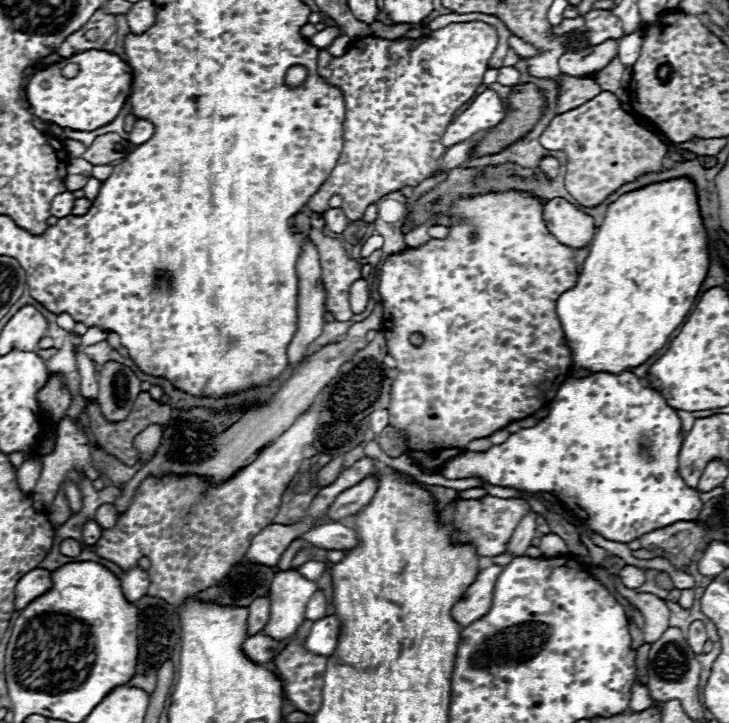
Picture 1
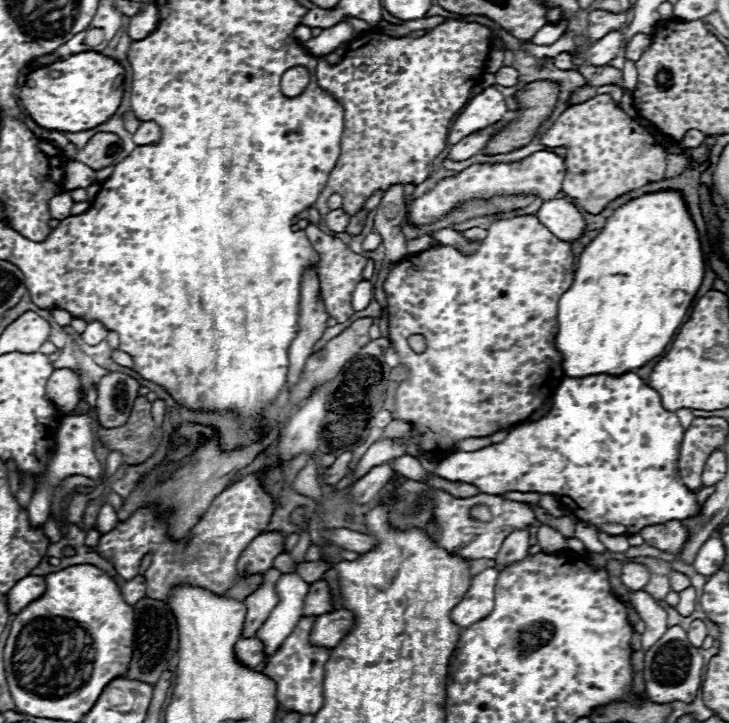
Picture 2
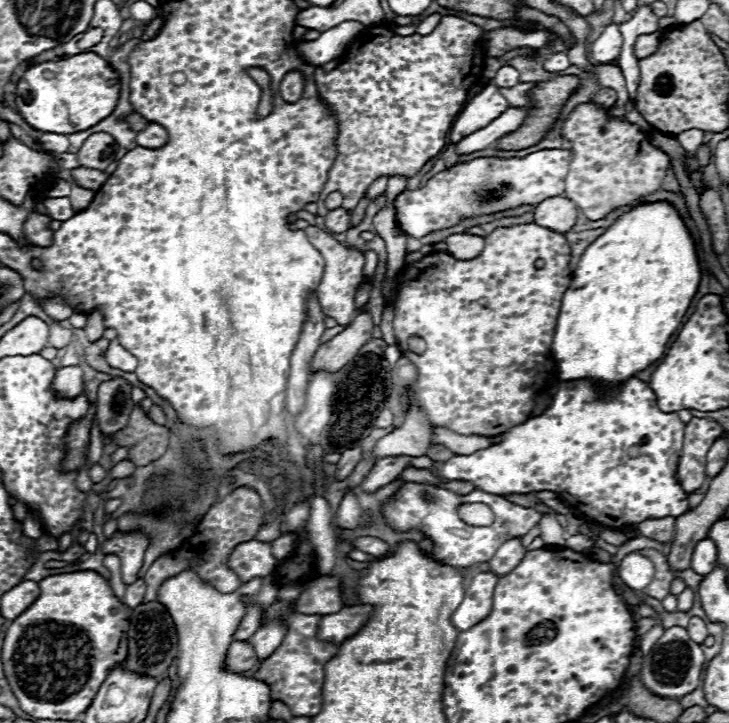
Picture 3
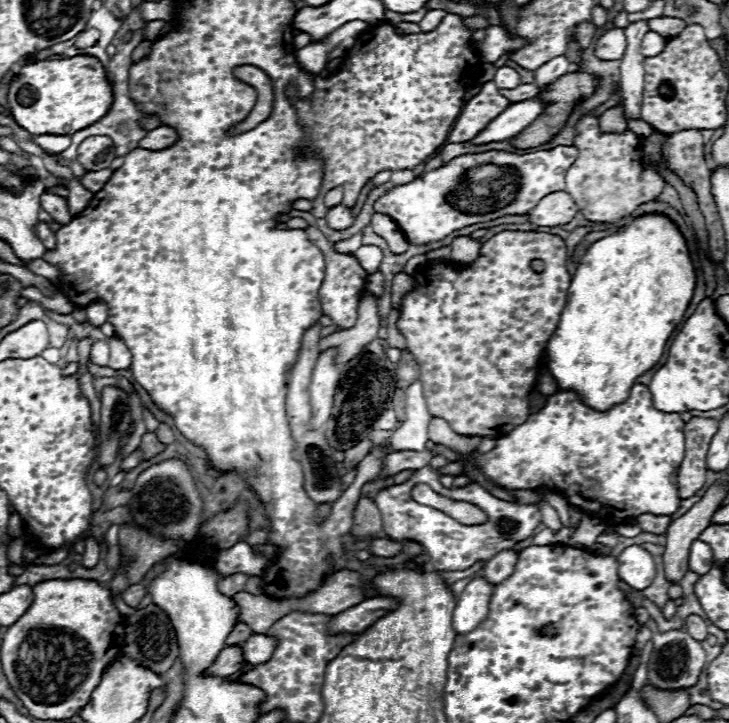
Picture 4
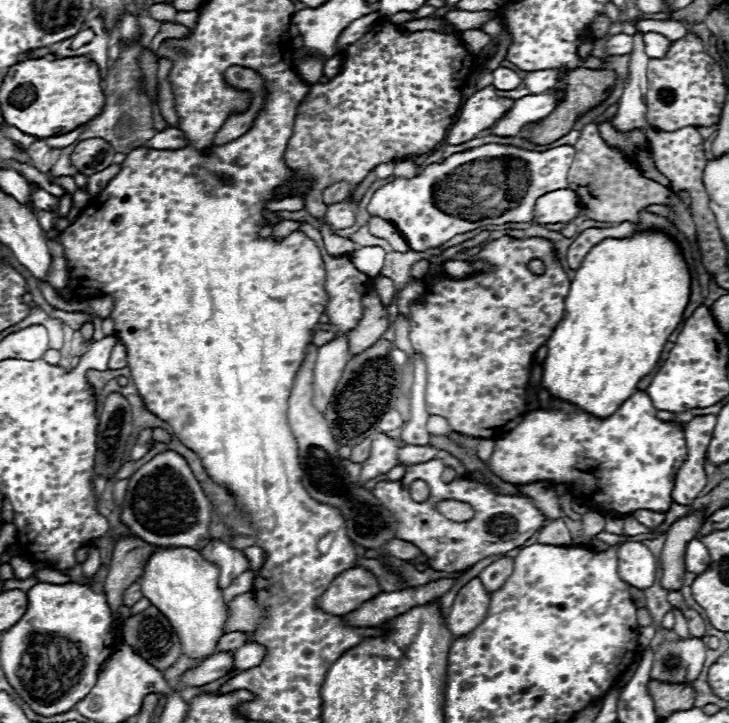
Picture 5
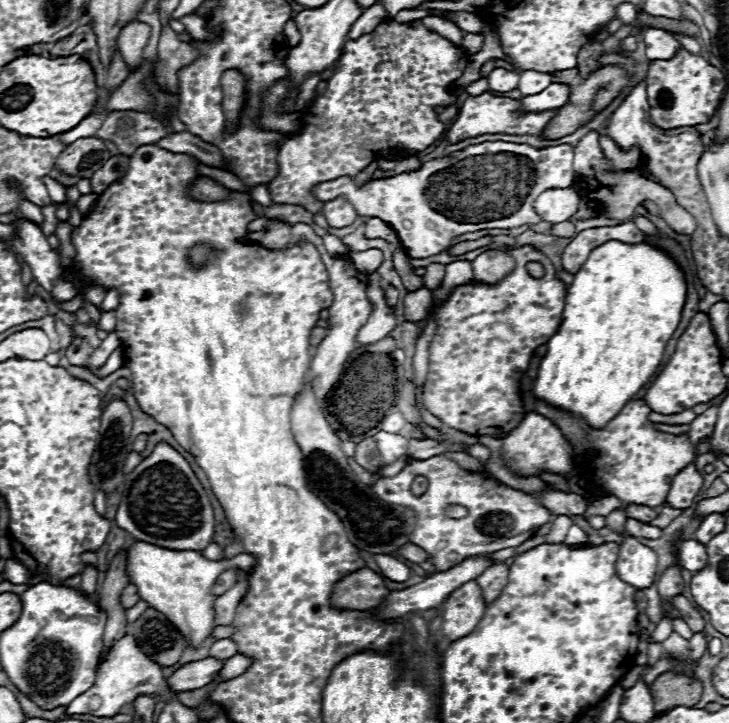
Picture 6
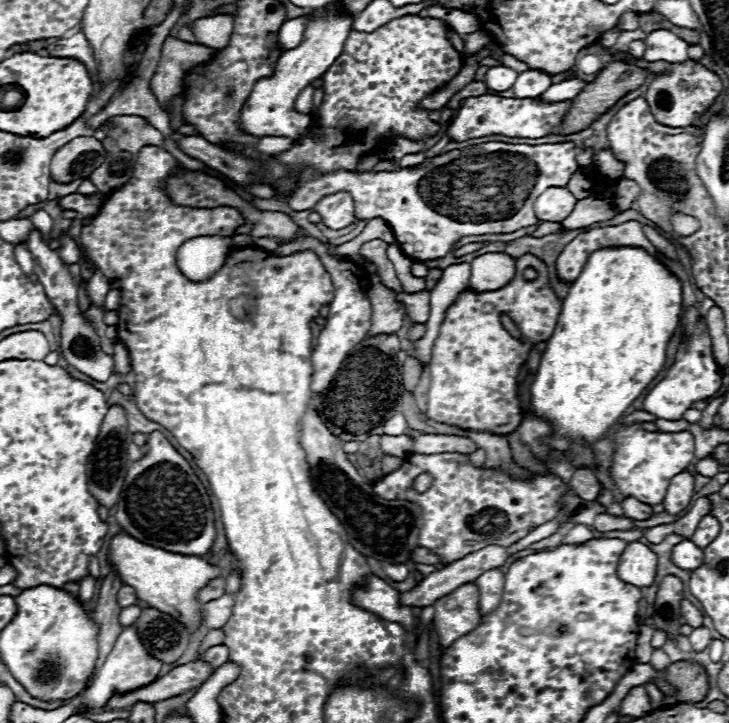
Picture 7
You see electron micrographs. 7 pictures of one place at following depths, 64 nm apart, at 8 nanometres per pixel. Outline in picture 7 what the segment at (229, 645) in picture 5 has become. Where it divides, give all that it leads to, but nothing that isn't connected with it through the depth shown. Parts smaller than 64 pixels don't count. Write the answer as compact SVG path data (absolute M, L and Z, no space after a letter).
M218 644L218 646L212 646L212 648L208 648L202 660L206 660L206 662L210 662L212 666L220 668L220 666L222 666L222 664L228 660L228 654L230 654L228 646L224 646L224 644Z

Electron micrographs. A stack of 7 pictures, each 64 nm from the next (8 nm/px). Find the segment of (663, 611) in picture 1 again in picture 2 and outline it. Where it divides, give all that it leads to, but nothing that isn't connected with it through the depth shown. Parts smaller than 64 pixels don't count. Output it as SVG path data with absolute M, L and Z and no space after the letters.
M642 590L630 592L628 596L632 606L640 614L640 618L646 622L646 630L642 632L642 650L648 650L648 646L656 644L662 638L664 630L668 630L668 624L666 624L668 614L662 606L658 606L658 602L650 594Z

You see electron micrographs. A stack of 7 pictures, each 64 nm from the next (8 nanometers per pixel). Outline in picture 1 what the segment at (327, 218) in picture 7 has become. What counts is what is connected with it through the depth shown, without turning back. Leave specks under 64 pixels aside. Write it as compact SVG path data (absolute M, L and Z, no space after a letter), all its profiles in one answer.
M330 208L330 210L326 210L326 212L322 214L322 218L326 220L326 228L332 230L332 232L336 232L336 234L344 232L346 226L350 224L350 220L346 218L346 214L344 214L340 208Z

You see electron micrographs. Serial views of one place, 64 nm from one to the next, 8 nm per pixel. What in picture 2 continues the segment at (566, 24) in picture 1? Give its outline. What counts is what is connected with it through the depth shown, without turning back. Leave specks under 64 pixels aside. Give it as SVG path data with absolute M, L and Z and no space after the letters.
M560 20L558 24L546 24L530 42L534 42L534 44L554 44L564 32L566 32L566 28L568 28L568 22L566 20Z

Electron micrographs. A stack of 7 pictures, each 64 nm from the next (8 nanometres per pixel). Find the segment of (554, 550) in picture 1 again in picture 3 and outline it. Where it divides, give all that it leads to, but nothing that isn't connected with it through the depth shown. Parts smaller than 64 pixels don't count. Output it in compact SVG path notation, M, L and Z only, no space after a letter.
M552 514L544 516L538 522L538 528L540 528L540 538L544 540L544 546L548 546L548 548L564 546L564 528L556 520L556 516L552 516Z

